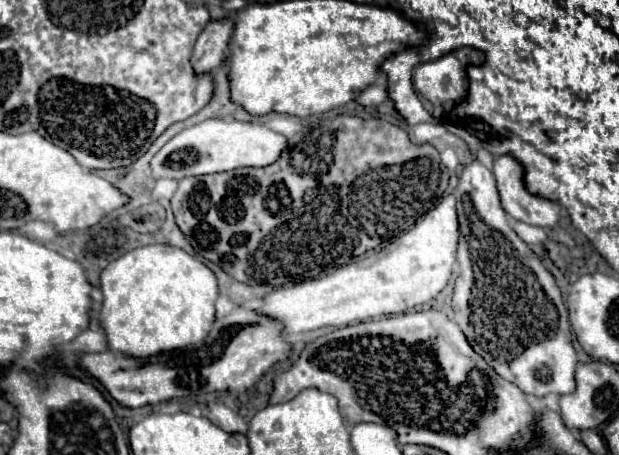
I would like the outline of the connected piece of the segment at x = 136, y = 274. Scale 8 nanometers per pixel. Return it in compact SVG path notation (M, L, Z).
M171 245L139 247L111 261L101 271L101 293L103 303L99 315L107 335L107 347L113 353L123 353L129 357L151 357L165 351L199 345L215 321L217 279L213 271L195 257Z

